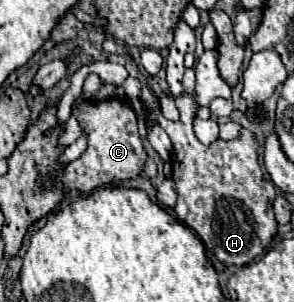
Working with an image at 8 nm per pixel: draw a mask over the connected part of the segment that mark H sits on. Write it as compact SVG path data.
M205 50L195 66L197 84L195 92L175 98L181 120L169 122L155 102L153 94L147 86L141 88L141 102L149 112L147 122L154 122L165 128L169 134L175 158L173 158L173 182L177 188L177 218L193 228L197 236L203 240L205 248L209 248L209 240L213 244L213 254L223 264L245 266L255 260L271 242L277 232L277 222L273 216L273 200L275 186L263 178L259 160L257 160L257 142L249 130L241 130L241 136L235 140L215 140L209 146L203 146L195 138L193 121L199 106L209 106L213 98L231 98L231 88L221 80L217 70L217 50Z

